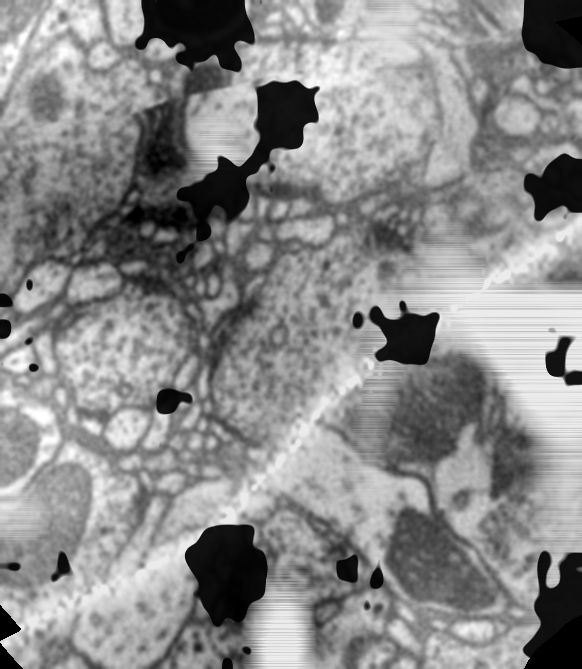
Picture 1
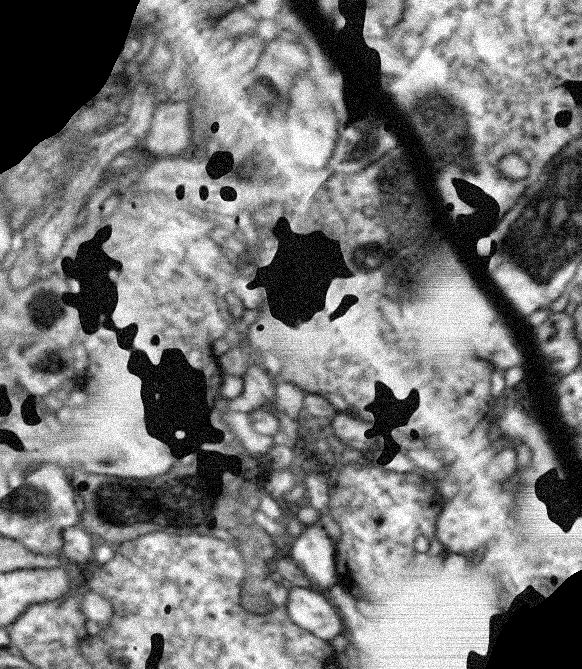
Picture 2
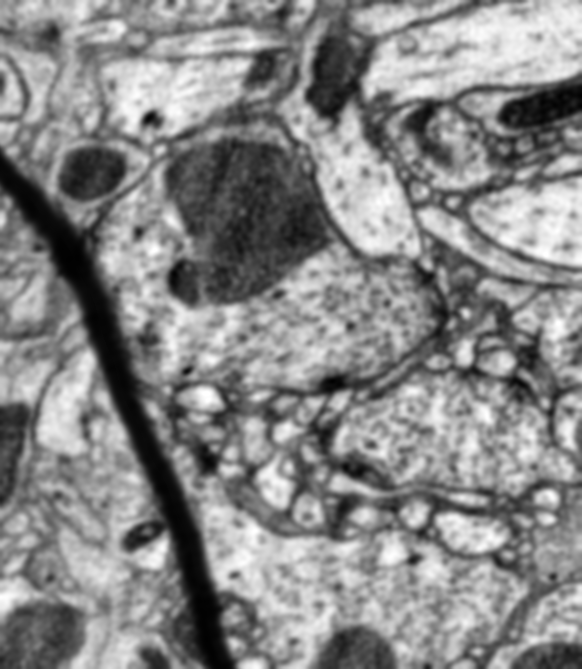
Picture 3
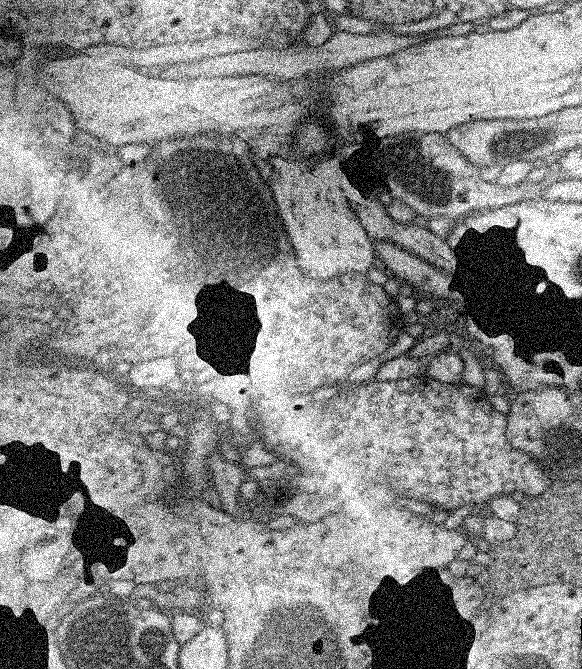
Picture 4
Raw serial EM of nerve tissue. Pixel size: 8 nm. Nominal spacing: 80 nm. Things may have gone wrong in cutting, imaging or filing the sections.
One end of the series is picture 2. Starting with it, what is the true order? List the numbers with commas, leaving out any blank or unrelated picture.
2, 1, 3, 4

